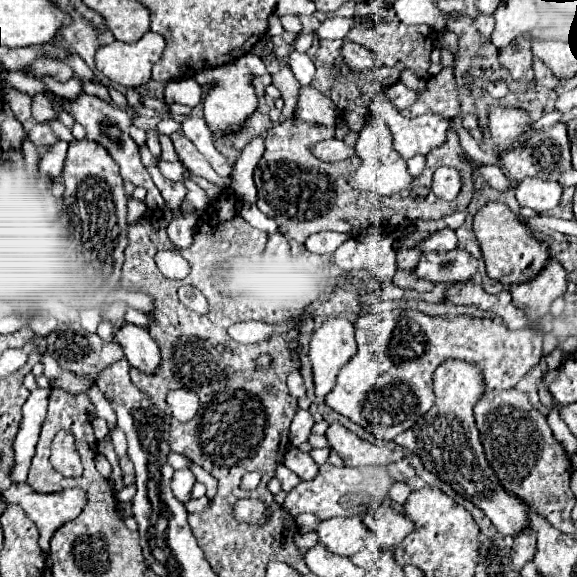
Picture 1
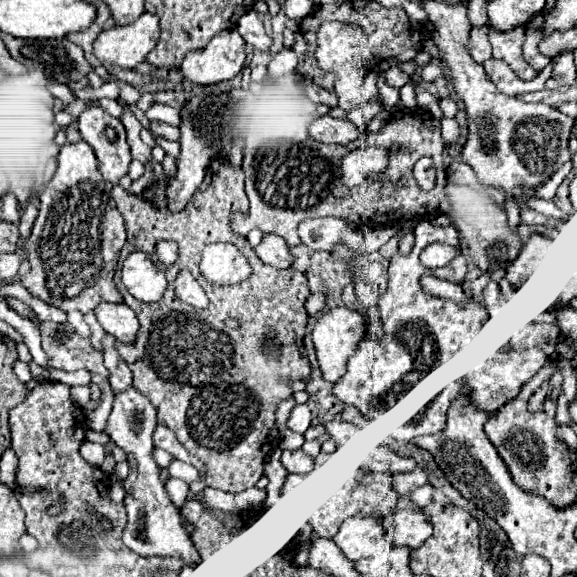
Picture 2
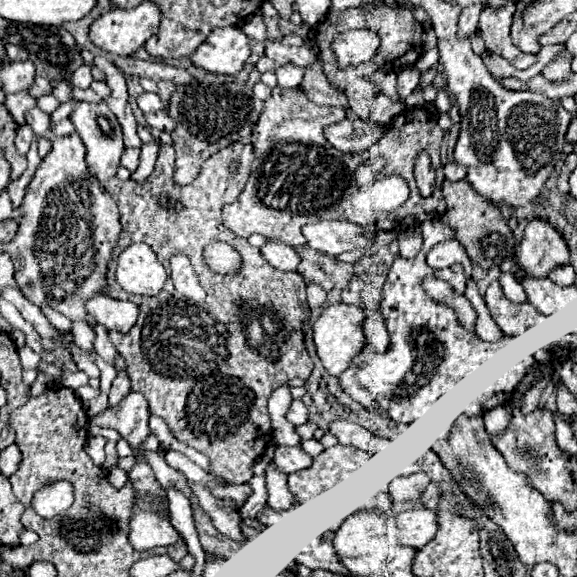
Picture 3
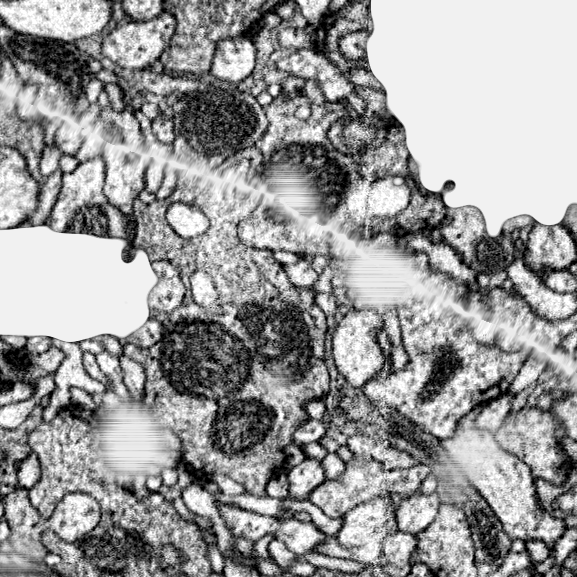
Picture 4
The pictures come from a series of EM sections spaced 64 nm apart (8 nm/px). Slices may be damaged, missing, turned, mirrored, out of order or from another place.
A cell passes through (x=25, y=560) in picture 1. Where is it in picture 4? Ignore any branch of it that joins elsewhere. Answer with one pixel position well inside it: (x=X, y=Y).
(x=26, y=525)

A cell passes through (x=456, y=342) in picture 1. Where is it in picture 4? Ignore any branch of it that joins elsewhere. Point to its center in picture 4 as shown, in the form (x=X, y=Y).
(x=448, y=375)

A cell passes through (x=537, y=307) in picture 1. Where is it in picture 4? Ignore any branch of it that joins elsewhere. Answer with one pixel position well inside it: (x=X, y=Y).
(x=551, y=248)

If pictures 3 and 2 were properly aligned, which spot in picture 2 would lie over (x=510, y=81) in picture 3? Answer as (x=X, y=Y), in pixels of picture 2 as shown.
(x=517, y=91)

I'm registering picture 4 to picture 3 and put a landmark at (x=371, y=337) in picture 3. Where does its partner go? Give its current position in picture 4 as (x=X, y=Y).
(x=385, y=346)

